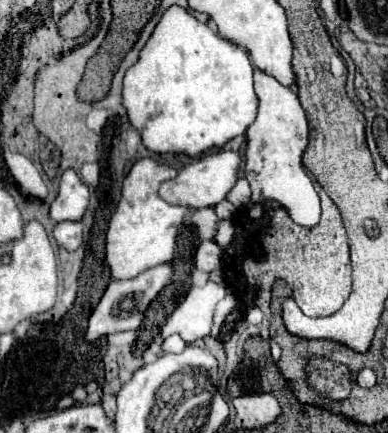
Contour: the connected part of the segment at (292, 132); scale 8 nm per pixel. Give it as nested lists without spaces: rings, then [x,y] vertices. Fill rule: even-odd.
[[[255,69],[255,93],[259,99],[259,111],[257,119],[247,129],[245,147],[245,179],[251,185],[251,203],[247,207],[277,201],[289,211],[297,225],[315,227],[319,223],[321,207],[319,195],[301,163],[301,155],[309,143],[309,127],[297,91],[293,87],[281,87],[277,79]]]

